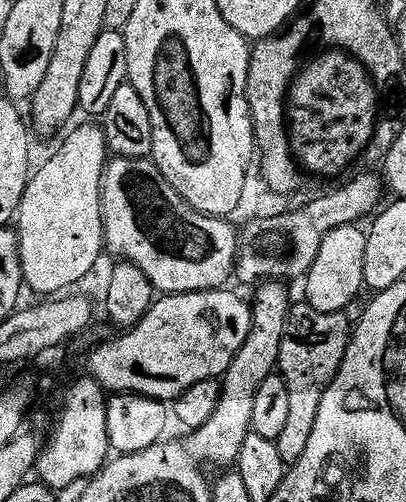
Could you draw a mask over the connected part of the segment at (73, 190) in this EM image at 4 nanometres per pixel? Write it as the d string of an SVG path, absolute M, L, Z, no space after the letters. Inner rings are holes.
M101 124L82 125L26 183L16 214L22 279L27 290L58 295L70 291L98 265L104 254L102 173L108 164ZM61 289L66 289L62 290Z

